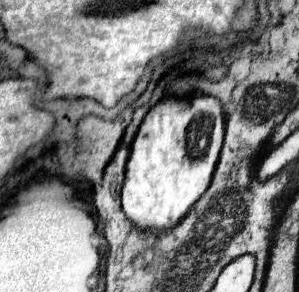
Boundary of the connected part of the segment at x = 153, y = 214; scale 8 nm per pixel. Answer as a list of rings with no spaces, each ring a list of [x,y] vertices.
[[[212,95],[162,97],[144,117],[126,161],[122,209],[142,231],[170,229],[208,189],[226,131],[222,103]]]

